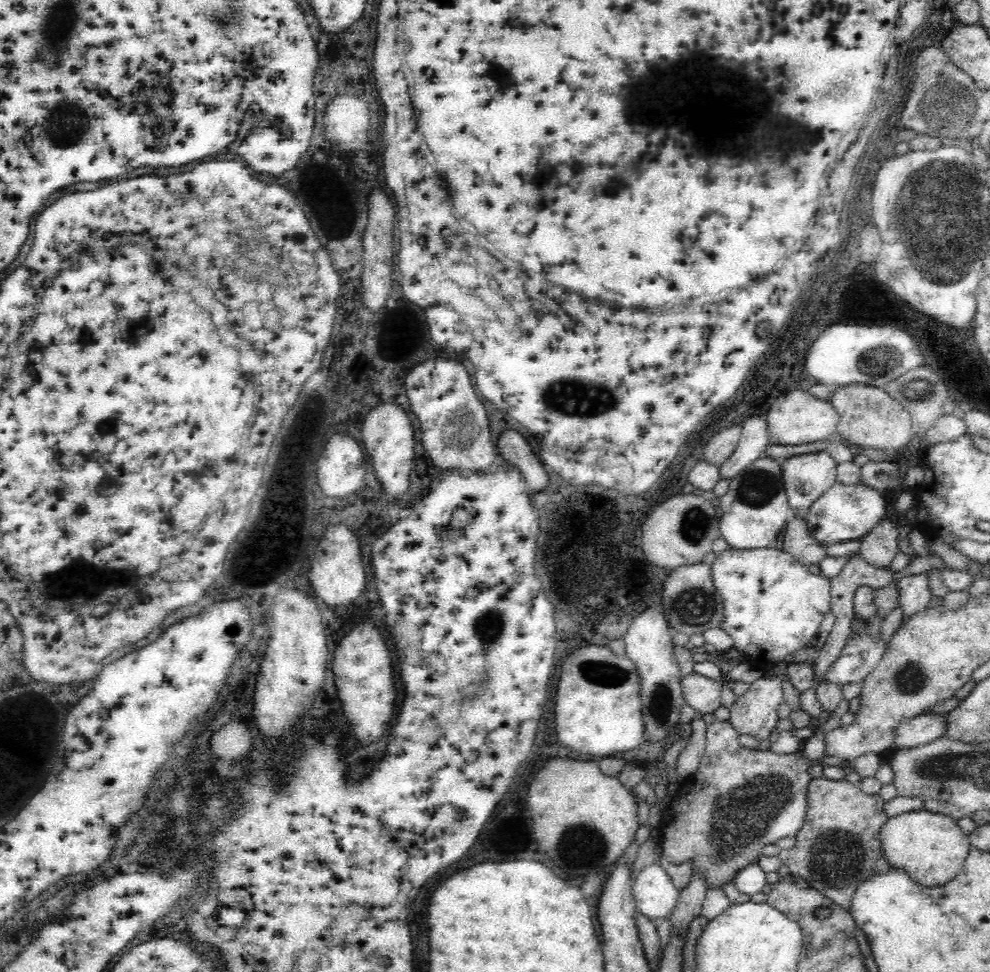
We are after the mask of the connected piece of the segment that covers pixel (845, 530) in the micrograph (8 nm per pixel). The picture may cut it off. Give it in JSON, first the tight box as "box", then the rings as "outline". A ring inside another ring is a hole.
{"box":[806,483,886,546],"outline":[[[834,483],[826,490],[810,508],[806,517],[810,536],[822,546],[830,546],[836,542],[861,540],[876,524],[886,518],[886,500],[880,491],[866,486],[864,483],[842,484]]]}

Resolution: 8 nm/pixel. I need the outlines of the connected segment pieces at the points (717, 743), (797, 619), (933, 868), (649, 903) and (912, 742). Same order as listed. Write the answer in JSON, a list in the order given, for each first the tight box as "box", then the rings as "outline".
[{"box":[658,720,819,888],"outline":[[[715,720],[711,724],[706,726],[706,746],[703,751],[703,756],[701,758],[699,767],[696,769],[694,774],[691,774],[684,782],[686,785],[686,792],[677,791],[673,793],[674,796],[667,807],[663,808],[662,819],[658,825],[659,834],[661,834],[658,839],[658,845],[661,848],[661,854],[669,862],[674,864],[682,864],[682,862],[692,862],[693,874],[699,874],[703,876],[706,881],[707,888],[718,888],[723,884],[732,883],[732,880],[736,878],[736,874],[746,868],[748,864],[757,863],[758,856],[760,856],[760,850],[768,844],[774,844],[776,840],[780,838],[788,838],[791,836],[796,836],[796,833],[802,828],[802,824],[806,816],[806,802],[807,796],[806,792],[810,782],[813,779],[810,775],[810,764],[819,764],[819,758],[810,761],[808,758],[804,757],[803,752],[795,752],[791,754],[779,754],[770,749],[759,750],[747,748],[740,745],[738,737],[741,734],[736,731],[736,729],[728,722],[722,720]]]},{"box":[711,546,831,669],"outline":[[[776,546],[721,551],[716,554],[711,570],[714,588],[718,589],[718,594],[724,599],[724,622],[720,628],[733,639],[732,648],[740,650],[745,661],[758,669],[773,668],[779,662],[784,662],[787,654],[806,647],[818,632],[824,616],[831,611],[830,580],[821,571],[798,563],[798,560]]]},{"box":[881,810,972,886],"outline":[[[914,810],[893,816],[881,828],[881,853],[893,868],[905,872],[922,886],[942,886],[960,870],[972,846],[957,821],[945,814]]]},{"box":[632,863,680,921],"outline":[[[658,863],[643,867],[634,878],[632,885],[633,897],[635,898],[636,911],[652,921],[659,917],[667,919],[676,907],[680,892],[672,883],[664,868]]]},{"box":[894,714,948,749],"outline":[[[922,714],[921,716],[903,720],[896,728],[894,748],[907,749],[928,744],[936,738],[946,736],[948,723],[943,714]]]}]

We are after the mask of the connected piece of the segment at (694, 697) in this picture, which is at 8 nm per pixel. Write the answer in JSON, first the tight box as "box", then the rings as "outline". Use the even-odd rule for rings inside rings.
{"box":[681,673,721,715],"outline":[[[692,673],[683,677],[681,689],[685,702],[702,715],[714,713],[721,707],[720,681]]]}

